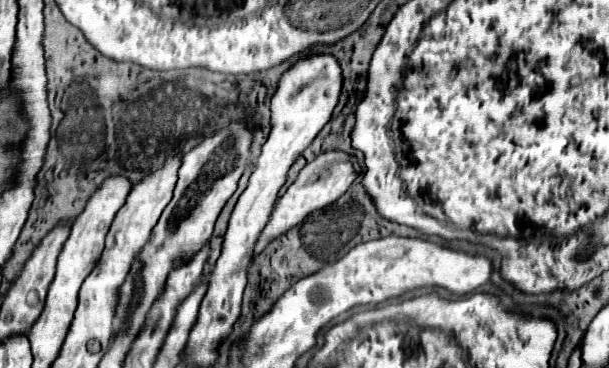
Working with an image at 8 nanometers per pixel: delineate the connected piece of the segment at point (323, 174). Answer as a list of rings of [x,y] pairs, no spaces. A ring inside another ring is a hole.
[[[327,151],[327,153],[319,155],[317,159],[313,159],[311,163],[307,163],[301,169],[301,173],[297,175],[295,183],[289,185],[285,195],[281,195],[279,201],[275,203],[275,209],[273,209],[265,229],[261,231],[261,237],[257,239],[257,249],[253,249],[253,257],[257,257],[271,241],[275,241],[283,233],[291,231],[295,225],[303,223],[303,219],[309,213],[317,211],[317,209],[325,209],[327,205],[337,201],[337,197],[341,197],[353,185],[353,181],[357,177],[359,177],[359,171],[355,169],[355,159],[347,159],[347,153],[343,153],[343,151]]]

